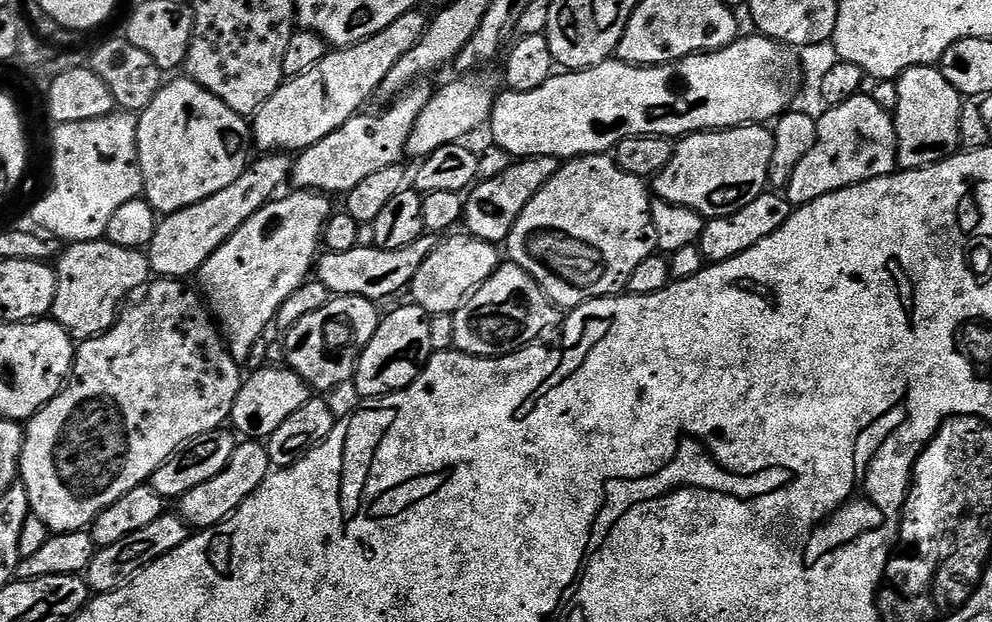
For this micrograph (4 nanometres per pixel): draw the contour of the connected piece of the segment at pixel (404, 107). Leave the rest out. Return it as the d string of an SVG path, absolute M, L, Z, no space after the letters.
M417 82L405 88L385 107L389 107L385 112L376 112L373 116L351 116L345 124L338 126L338 130L326 134L322 142L314 142L314 146L303 149L292 165L291 183L300 190L346 194L354 190L358 182L370 178L370 174L378 174L378 170L386 170L386 166L400 164L408 151L410 130L414 130L418 114L432 97L433 89L426 85Z

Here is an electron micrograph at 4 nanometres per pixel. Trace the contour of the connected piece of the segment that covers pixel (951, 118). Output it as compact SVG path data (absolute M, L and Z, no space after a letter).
M925 66L906 70L896 80L898 106L896 121L896 158L904 170L928 168L961 151L960 105L962 97L941 74L939 67Z

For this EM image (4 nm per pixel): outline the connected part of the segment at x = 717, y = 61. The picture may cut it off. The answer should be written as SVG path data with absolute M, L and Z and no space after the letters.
M759 34L741 35L730 46L720 48L717 52L700 52L697 56L687 56L681 60L675 60L669 64L654 64L651 66L641 66L638 64L628 64L619 58L609 58L603 60L598 66L593 68L581 68L579 70L564 70L559 74L553 74L549 80L542 82L538 90L526 90L525 92L514 92L504 90L497 95L496 105L492 107L492 118L490 129L492 128L491 143L497 148L506 150L513 158L527 158L530 156L554 156L561 161L567 162L578 156L598 156L608 154L615 149L617 144L622 143L631 136L666 136L669 138L683 138L692 135L693 132L710 132L713 130L727 130L738 128L746 124L763 125L764 120L769 122L789 111L792 100L792 91L796 88L796 79L800 72L796 69L796 60L791 51L785 45L776 43L768 36Z

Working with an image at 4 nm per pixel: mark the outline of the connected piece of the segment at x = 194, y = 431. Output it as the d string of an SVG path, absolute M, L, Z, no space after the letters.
M160 278L155 282L147 285L146 291L143 293L144 301L141 304L136 304L133 308L125 307L121 311L115 326L100 336L83 341L75 349L72 375L68 377L67 384L51 402L42 406L42 410L33 414L32 419L27 421L24 428L24 445L20 455L18 476L28 495L31 515L42 518L42 522L46 522L49 533L85 531L96 521L98 514L102 514L102 510L106 510L106 506L114 506L114 502L118 502L118 498L122 498L122 494L130 494L130 490L134 490L139 484L148 484L154 470L158 470L158 466L162 466L162 462L166 462L166 458L170 458L170 454L174 454L186 442L190 442L190 438L198 438L198 434L212 432L229 423L234 398L242 383L241 365L229 354L228 345L221 329L211 311L206 307L205 301L195 291L192 293L184 285L187 283L176 278Z

